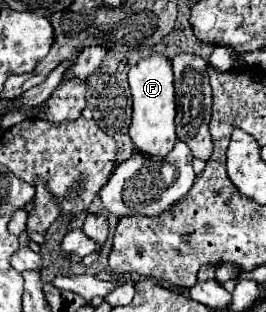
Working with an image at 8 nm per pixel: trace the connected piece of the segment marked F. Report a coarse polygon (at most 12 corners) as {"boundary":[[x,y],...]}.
{"boundary":[[170,58],[128,70],[134,150],[166,156],[176,142]]}

